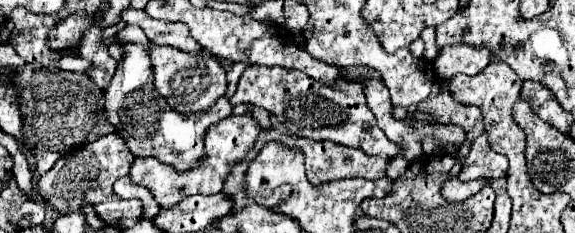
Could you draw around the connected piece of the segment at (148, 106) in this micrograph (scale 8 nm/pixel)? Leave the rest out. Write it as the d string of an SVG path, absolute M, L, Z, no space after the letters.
M126 45L124 57L104 93L104 117L126 141L128 149L136 157L156 157L158 161L172 165L178 173L198 167L204 159L204 135L210 125L232 115L232 105L226 97L218 99L214 107L202 113L182 115L172 109L152 83L152 65L148 49L142 45Z

